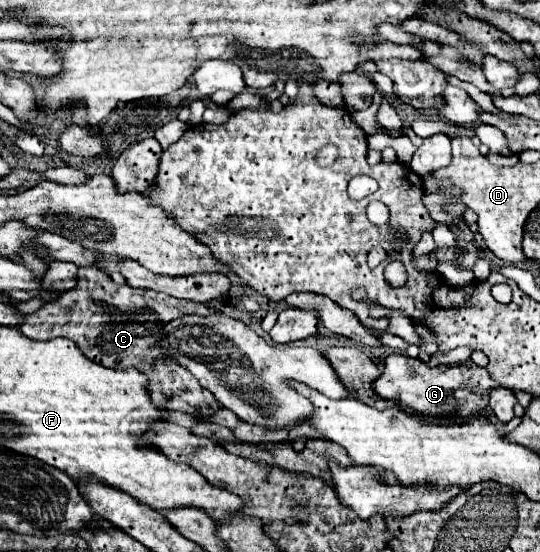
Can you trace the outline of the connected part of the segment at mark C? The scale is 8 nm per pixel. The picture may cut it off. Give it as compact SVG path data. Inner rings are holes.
M87 265L79 267L75 289L63 291L55 301L49 301L39 311L25 315L17 329L25 337L37 341L47 341L53 337L73 339L85 357L111 369L139 369L149 379L147 389L153 405L161 409L211 415L221 407L219 401L207 389L203 389L187 369L179 367L171 359L165 359L165 353L155 347L161 325L185 313L207 315L209 309L203 303L175 299L167 293L153 293L153 297L145 297L139 289L117 285L107 273Z

